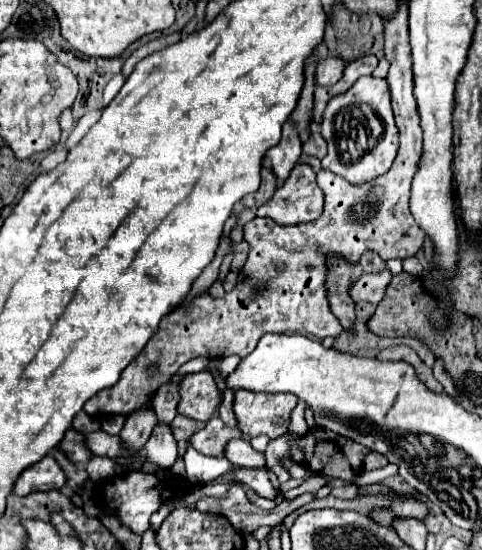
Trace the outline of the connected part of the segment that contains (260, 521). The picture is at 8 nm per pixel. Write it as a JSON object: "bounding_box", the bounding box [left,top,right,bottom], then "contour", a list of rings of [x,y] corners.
{"bounding_box":[197,487,313,533],"contour":[[[231,487],[227,497],[223,497],[223,499],[211,499],[211,497],[199,499],[197,509],[219,513],[219,515],[227,517],[237,531],[251,533],[261,525],[277,527],[291,511],[307,505],[311,499],[313,499],[313,495],[301,495],[293,501],[281,501],[275,509],[265,511],[265,509],[259,509],[253,503],[249,503],[247,495],[239,487]]]}

